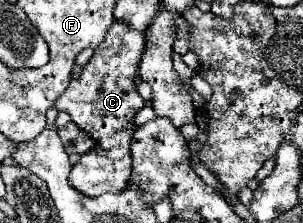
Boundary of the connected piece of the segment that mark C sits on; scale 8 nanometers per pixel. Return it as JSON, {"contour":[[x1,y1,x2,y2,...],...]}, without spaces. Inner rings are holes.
{"contour":[[114,21,104,41,94,49,92,59,82,69,82,75,70,81,68,89,54,105,60,111,68,111,72,121,96,142,95,148,83,154,78,165,70,171,70,185,74,185,80,193,86,193,86,197,96,197,108,191,124,191,124,185,130,181,130,139,134,133,132,119,144,105,144,99,134,89,132,81,138,75,142,51,144,35,130,29,130,25,122,21]]}

